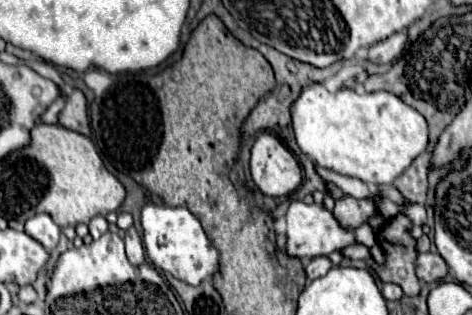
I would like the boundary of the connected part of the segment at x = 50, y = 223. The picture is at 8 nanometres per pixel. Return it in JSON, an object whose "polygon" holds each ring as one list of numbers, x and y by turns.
{"polygon":[[41,213,41,215,35,215,29,221,25,221,25,233,29,237,33,237,35,241,39,241,47,251,51,251,59,243,61,229,55,225,55,221,49,215]]}

